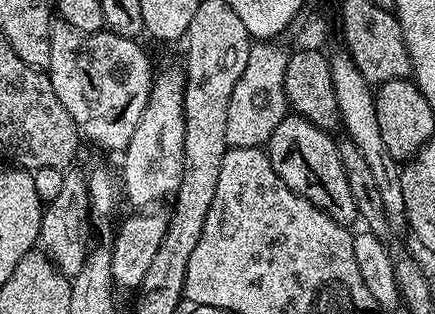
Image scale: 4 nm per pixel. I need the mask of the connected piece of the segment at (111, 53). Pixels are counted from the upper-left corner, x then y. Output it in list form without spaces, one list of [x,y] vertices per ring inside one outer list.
[[[60,22],[54,23],[49,41],[51,62],[47,75],[51,86],[55,86],[55,94],[59,94],[59,102],[67,106],[67,114],[77,124],[78,133],[88,143],[90,140],[109,152],[124,153],[153,89],[155,68],[149,65],[148,54],[137,40],[128,40],[108,30],[88,36],[75,30],[75,26]]]

